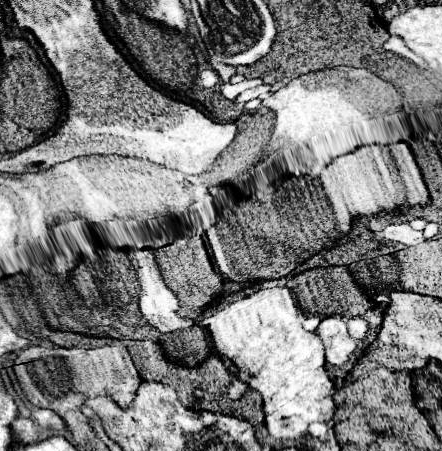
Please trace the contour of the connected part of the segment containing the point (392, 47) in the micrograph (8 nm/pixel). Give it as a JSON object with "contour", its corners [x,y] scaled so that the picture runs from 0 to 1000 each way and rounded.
{"contour":[[[878,84],[873,89],[873,98],[869,98],[869,106],[878,111],[878,115],[891,115],[891,120],[905,120],[905,124],[923,124],[928,115],[923,115],[923,106],[919,106],[919,98],[905,89],[905,84]]]}

